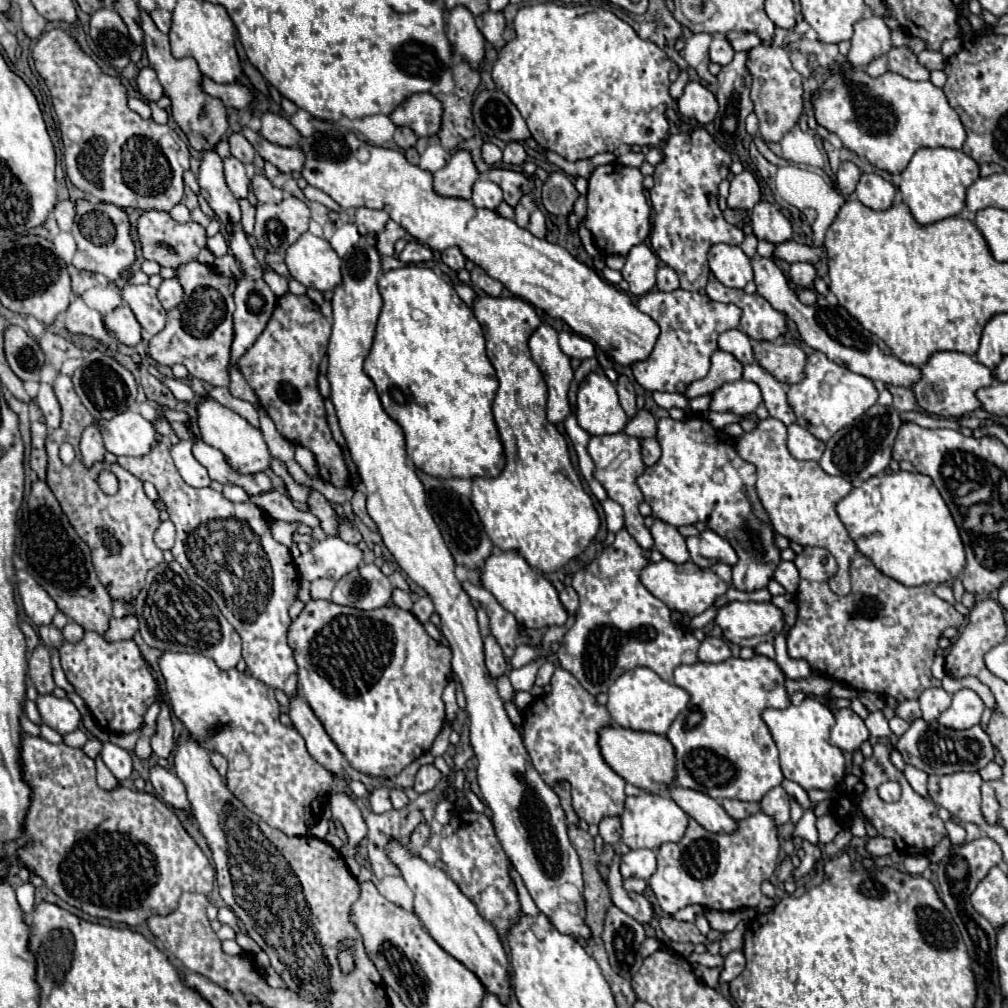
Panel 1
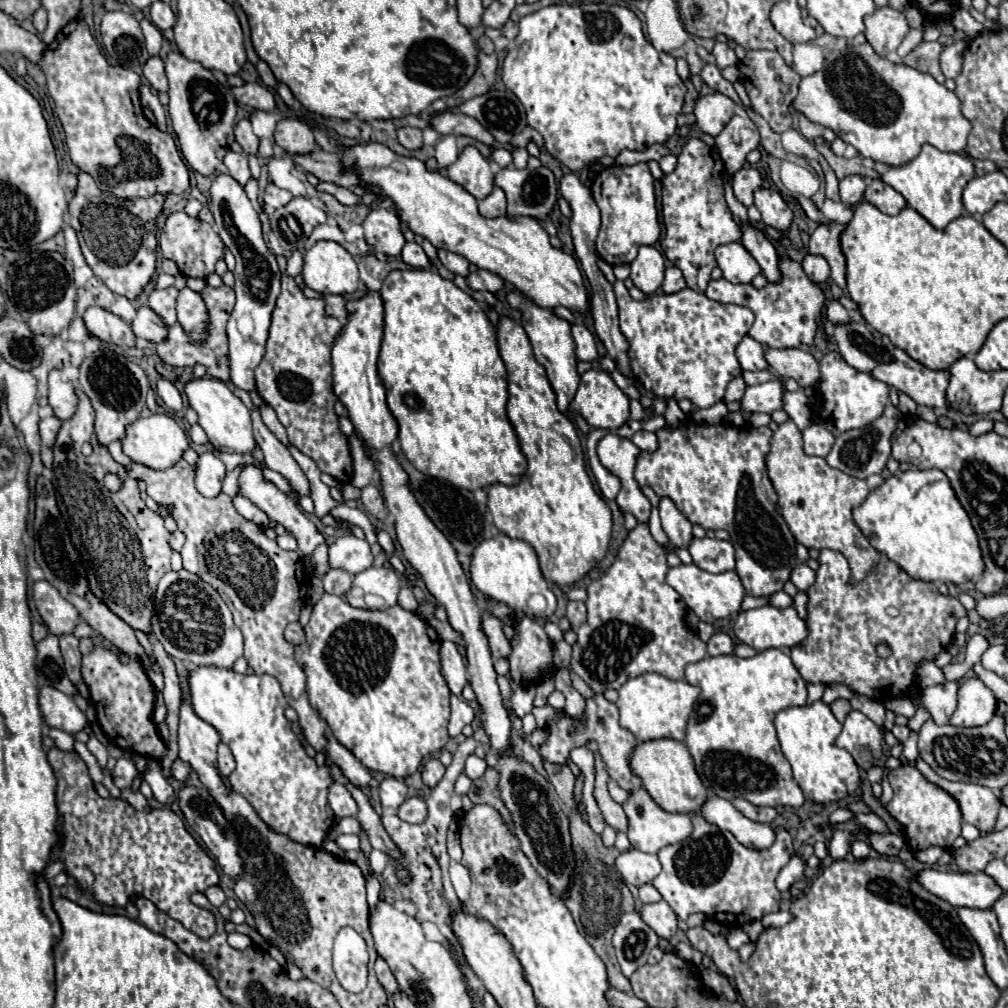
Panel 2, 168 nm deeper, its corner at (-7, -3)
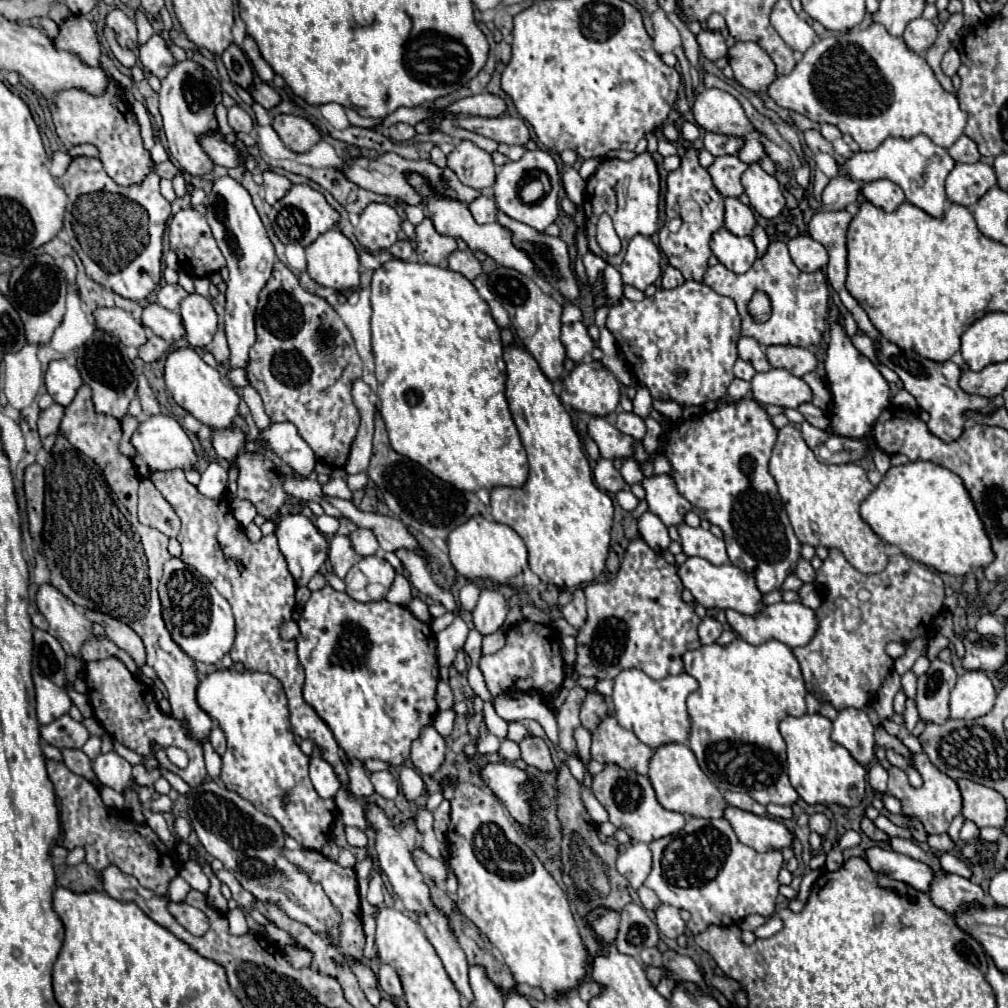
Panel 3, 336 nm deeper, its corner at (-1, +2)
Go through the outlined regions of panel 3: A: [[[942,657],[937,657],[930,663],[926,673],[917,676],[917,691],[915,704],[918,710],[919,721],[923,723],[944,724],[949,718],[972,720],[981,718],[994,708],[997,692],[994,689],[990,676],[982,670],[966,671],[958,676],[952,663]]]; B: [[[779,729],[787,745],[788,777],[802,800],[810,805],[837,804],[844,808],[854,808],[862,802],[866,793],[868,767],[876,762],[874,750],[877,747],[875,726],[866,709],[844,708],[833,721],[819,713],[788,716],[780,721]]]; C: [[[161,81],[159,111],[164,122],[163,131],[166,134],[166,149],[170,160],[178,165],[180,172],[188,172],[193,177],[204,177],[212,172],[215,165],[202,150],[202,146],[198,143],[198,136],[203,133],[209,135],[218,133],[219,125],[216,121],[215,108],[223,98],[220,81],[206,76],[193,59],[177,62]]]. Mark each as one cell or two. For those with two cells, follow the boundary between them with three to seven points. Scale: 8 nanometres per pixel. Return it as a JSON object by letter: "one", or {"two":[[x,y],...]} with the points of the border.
{"A":{"two":[[959,676],[948,694],[949,717]]},"B":{"two":[[833,721],[830,733],[831,739],[842,745],[867,767]]},"C":"one"}

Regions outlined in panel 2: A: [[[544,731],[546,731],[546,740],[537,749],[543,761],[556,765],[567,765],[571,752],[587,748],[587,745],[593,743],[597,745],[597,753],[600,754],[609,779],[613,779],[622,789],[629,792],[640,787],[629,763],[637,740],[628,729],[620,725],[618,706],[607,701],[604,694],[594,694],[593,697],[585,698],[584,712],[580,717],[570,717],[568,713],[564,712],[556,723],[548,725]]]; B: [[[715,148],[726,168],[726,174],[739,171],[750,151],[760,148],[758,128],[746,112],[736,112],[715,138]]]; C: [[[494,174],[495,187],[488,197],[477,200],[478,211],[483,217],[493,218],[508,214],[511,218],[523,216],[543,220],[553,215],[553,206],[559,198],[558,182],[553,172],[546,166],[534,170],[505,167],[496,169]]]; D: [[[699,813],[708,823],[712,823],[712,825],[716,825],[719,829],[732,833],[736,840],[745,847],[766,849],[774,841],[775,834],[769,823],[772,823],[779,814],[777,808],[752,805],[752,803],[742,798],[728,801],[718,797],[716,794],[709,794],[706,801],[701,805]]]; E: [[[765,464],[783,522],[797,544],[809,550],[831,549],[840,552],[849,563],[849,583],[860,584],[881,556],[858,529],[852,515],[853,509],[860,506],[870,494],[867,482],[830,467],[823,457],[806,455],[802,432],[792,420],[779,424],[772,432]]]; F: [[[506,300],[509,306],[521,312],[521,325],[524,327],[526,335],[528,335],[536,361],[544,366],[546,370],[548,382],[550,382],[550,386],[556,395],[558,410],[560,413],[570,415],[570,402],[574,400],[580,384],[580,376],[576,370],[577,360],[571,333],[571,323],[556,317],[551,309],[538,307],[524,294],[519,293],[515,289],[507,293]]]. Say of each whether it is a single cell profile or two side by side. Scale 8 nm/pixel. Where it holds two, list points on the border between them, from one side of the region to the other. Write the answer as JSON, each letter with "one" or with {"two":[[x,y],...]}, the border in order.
{"A":"one","B":"one","C":{"two":[[495,186],[498,186],[504,193],[506,213]]},"D":{"two":[[730,802],[748,818],[768,824]]},"E":"one","F":"one"}

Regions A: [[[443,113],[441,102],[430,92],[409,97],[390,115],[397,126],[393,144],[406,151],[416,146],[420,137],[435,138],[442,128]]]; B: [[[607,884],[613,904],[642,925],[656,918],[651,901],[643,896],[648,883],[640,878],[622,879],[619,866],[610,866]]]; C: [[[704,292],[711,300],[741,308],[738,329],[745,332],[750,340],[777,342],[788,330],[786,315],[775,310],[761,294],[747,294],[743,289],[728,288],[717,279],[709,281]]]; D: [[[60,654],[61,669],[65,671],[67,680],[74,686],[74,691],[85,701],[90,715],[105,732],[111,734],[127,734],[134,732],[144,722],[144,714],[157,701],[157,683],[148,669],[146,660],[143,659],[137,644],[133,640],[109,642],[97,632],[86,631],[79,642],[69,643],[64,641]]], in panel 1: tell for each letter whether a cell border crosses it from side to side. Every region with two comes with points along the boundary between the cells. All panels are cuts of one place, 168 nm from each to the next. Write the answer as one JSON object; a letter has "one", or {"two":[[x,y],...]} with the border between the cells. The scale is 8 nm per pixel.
{"A":{"two":[[397,127],[406,125],[418,138]]},"B":{"two":[[622,879],[621,884],[629,892],[634,891],[642,894]]},"C":"one","D":"one"}

